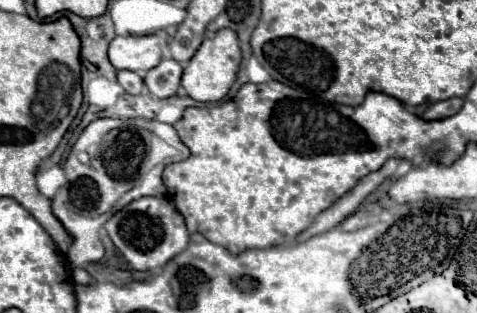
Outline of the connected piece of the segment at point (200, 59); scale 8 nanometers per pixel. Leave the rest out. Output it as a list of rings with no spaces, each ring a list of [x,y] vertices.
[[[222,29],[210,37],[206,37],[192,57],[192,61],[186,65],[182,75],[182,87],[188,97],[196,101],[220,101],[228,95],[232,83],[236,81],[238,67],[242,61],[242,51],[238,43],[238,35],[230,29]]]

